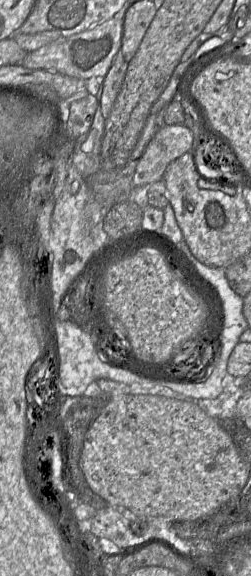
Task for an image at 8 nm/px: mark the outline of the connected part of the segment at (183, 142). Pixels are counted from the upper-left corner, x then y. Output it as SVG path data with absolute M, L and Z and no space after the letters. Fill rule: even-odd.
M164 125L152 137L140 157L133 176L133 188L130 192L129 201L135 202L140 208L149 206L147 202L146 185L151 185L163 179L167 166L192 150L194 143L193 133L184 125Z

